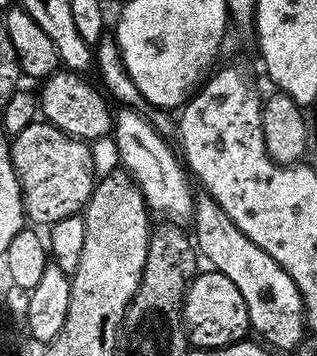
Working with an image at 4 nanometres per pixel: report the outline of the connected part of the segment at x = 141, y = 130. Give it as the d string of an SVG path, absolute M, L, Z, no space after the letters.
M124 106L114 112L113 138L119 150L122 170L139 186L139 192L147 202L148 212L155 214L156 211L157 214L164 215L167 218L164 220L171 225L183 225L183 222L186 224L195 211L195 195L187 184L189 175L176 148L159 135L145 116Z

